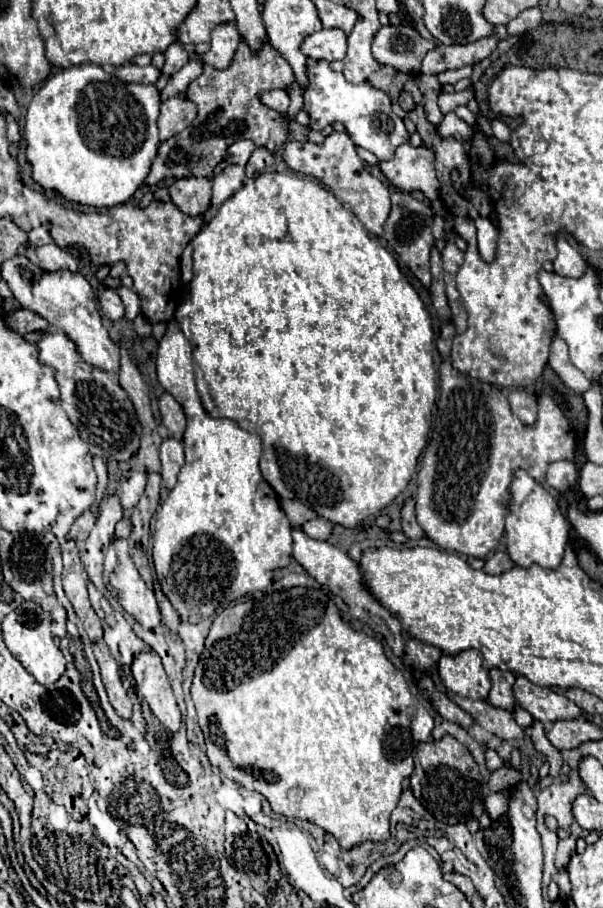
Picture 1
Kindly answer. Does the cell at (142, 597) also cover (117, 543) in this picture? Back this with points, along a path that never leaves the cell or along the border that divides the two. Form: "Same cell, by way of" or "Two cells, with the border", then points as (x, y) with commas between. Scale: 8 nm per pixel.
Same cell, by way of (137, 599), (127, 581)

